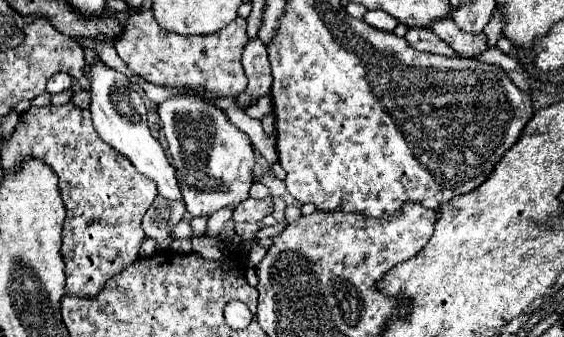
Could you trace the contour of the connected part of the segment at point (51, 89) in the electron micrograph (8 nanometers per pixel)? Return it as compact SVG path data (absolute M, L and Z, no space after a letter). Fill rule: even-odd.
M55 73L47 83L47 93L61 93L71 87L71 77L67 73Z

